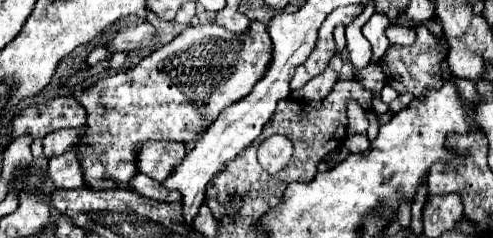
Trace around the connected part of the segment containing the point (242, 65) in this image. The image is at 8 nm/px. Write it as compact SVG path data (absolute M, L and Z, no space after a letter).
M253 21L251 27L249 27L249 31L241 33L241 35L231 33L231 31L227 31L227 29L219 27L219 25L213 25L213 23L211 25L197 25L197 27L187 27L179 37L175 37L171 43L163 45L161 49L157 49L155 53L151 53L149 57L141 59L135 67L131 67L127 71L121 71L121 73L115 73L115 75L109 75L109 77L103 77L95 85L89 85L85 89L75 89L71 97L77 99L79 103L83 103L83 107L87 109L87 131L81 135L79 143L75 145L77 159L79 159L79 165L83 169L85 187L89 187L91 191L101 191L101 189L127 189L127 191L131 189L131 191L135 191L131 187L131 179L137 175L137 147L141 143L145 143L145 141L181 141L181 143L187 143L187 141L199 139L227 105L239 101L241 97L245 97L253 89L253 85L265 73L265 67L269 65L269 59L271 59L271 37L267 33L267 25L263 25L263 23Z

